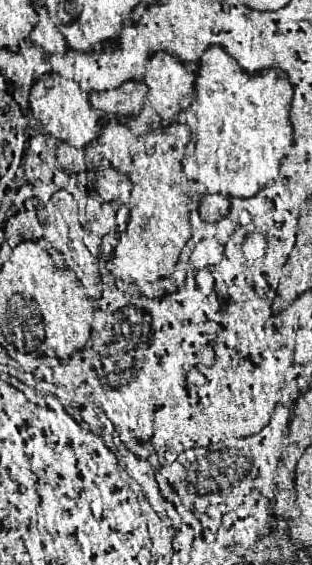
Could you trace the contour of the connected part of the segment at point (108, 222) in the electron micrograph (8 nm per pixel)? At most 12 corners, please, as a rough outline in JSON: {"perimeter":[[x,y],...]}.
{"perimeter":[[104,203],[90,231],[102,237],[114,227],[114,205]]}

